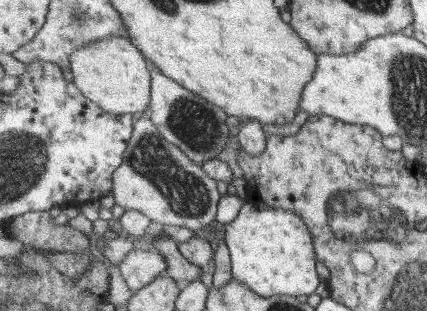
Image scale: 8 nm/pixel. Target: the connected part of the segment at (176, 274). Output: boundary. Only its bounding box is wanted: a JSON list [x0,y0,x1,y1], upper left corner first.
[154,234,204,285]

